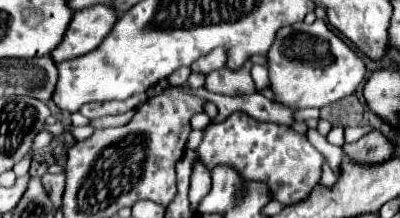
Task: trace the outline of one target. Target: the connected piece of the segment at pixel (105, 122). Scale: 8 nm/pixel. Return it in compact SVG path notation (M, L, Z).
M129 110L129 112L125 112L125 114L119 114L116 116L107 115L107 116L92 120L90 125L95 129L123 126L123 124L127 124L127 122L131 120L131 116L133 116L133 112Z

